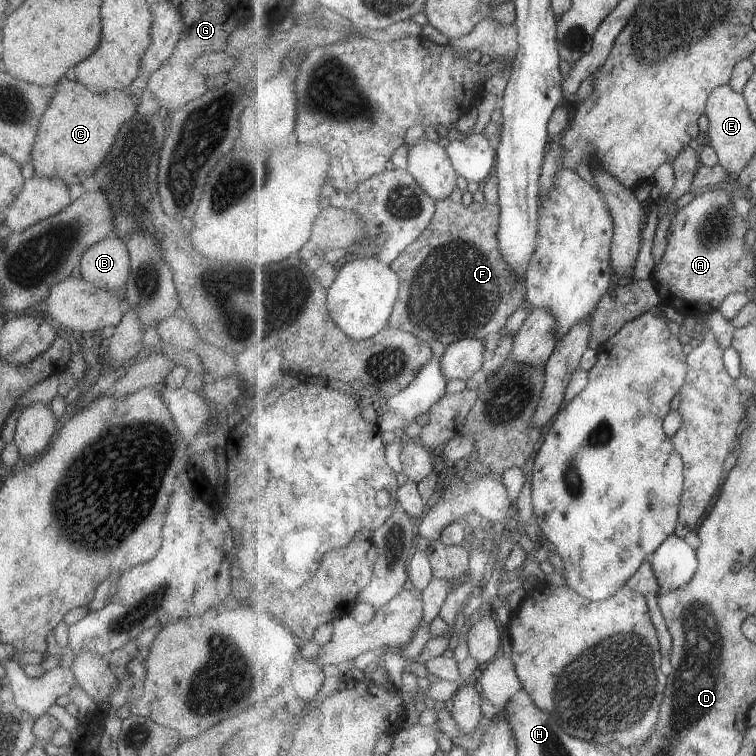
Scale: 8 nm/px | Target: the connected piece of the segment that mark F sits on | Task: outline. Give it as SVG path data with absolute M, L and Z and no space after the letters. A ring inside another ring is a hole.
M451 199L436 201L432 223L390 264L401 277L401 286L389 324L412 332L421 340L438 340L447 345L463 339L486 339L497 334L509 316L525 304L528 296L527 280L520 281L514 275L500 251L500 218L499 203L479 204L473 201L465 207Z

